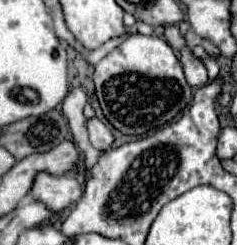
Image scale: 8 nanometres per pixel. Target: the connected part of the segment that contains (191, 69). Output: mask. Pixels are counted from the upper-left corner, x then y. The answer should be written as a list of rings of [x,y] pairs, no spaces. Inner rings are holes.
[[[183,47],[183,49],[179,51],[179,59],[181,59],[181,65],[183,65],[183,69],[185,69],[187,83],[189,83],[191,87],[201,87],[201,85],[205,85],[205,83],[209,81],[205,65],[193,55],[193,51],[191,51],[189,47]]]

